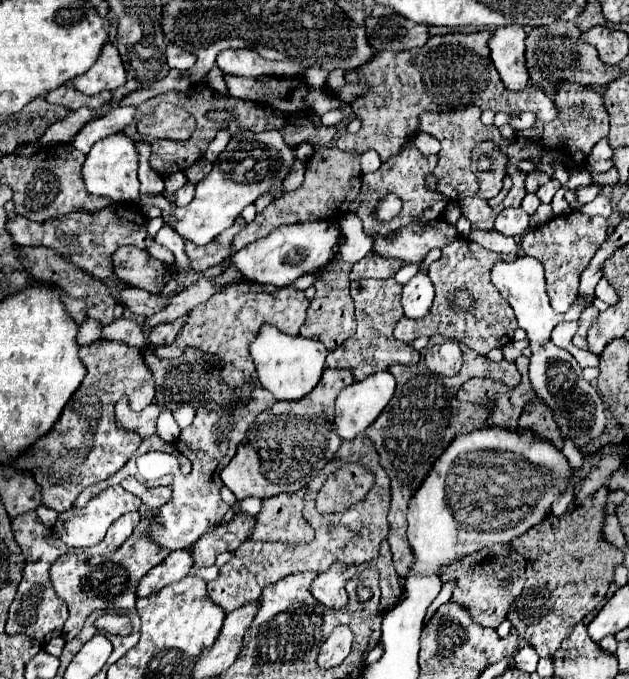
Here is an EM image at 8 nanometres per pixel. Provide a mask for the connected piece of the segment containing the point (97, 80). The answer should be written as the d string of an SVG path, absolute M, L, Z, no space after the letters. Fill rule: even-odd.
M106 44L94 66L80 78L74 78L72 84L84 94L100 94L102 90L116 90L124 86L124 80L126 70L122 66L120 54L112 44Z

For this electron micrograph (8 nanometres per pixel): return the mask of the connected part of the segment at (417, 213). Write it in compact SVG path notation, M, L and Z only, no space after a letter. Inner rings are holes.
M408 142L408 146L404 146L404 150L400 150L400 154L396 154L396 158L388 158L388 162L384 162L380 168L386 170L378 170L374 174L368 174L362 178L362 190L360 196L354 200L356 208L354 212L358 216L364 216L364 224L366 224L366 232L380 232L380 234L388 234L400 226L406 226L412 220L432 220L438 218L444 212L444 200L448 204L448 198L444 198L444 194L436 194L430 192L428 188L424 188L424 176L428 172L432 172L432 168L436 166L438 158L436 156L424 156L412 142ZM386 194L396 194L402 200L402 210L400 214L394 218L394 222L388 224L378 224L372 214L378 206L378 202L386 196ZM440 196L440 198L438 198ZM438 200L442 200L442 204L438 204ZM370 224L370 226L368 226Z

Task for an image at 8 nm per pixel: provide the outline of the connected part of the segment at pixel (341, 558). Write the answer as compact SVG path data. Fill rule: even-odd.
M358 434L352 442L344 442L340 450L336 452L334 460L330 460L322 472L306 486L306 496L304 496L304 518L306 522L316 530L316 540L308 544L296 544L296 546L286 546L282 542L252 542L246 540L242 542L228 564L220 568L220 576L214 582L208 582L208 596L212 598L214 604L218 604L222 610L232 612L240 606L246 606L254 600L260 598L262 590L284 576L296 574L296 572L326 572L330 564L334 562L344 562L344 564L364 564L370 562L372 558L378 556L380 544L386 540L388 534L388 508L390 508L390 480L384 472L384 468L378 464L378 454L366 434ZM342 462L362 462L370 472L376 474L376 484L368 492L366 500L358 502L356 506L336 512L336 514L318 514L316 512L316 494L320 492L326 476L330 472L336 472Z

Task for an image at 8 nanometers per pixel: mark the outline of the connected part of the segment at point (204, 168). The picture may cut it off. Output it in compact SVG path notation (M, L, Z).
M200 160L200 162L196 162L194 166L190 166L190 170L186 170L184 174L186 174L188 182L196 184L196 182L200 182L210 170L212 170L212 164L210 164L208 160Z

